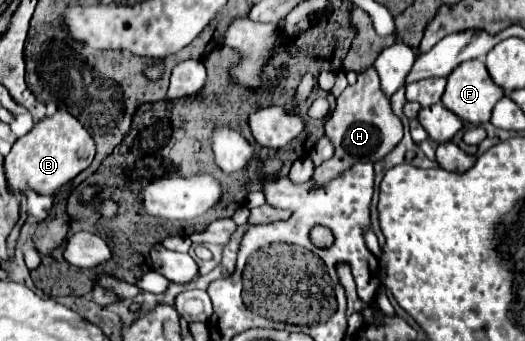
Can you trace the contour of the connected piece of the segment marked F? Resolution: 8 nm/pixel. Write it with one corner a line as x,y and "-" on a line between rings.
468,60
468,62
462,62
460,66
456,66
456,70
452,70
452,74
448,76
442,104
464,122
484,124
490,120
492,108
502,96
504,96
504,90
492,82
492,78
486,70
486,64
482,60

